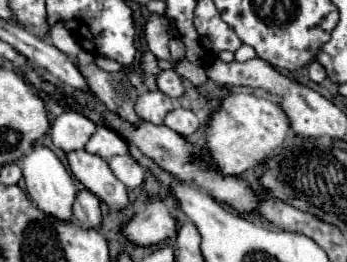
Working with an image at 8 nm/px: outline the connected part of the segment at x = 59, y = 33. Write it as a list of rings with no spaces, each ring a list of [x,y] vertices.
[[[55,23],[55,27],[51,29],[49,41],[51,41],[59,51],[63,51],[67,57],[71,57],[71,59],[75,59],[75,55],[79,53],[77,41],[71,37],[71,33],[67,31],[67,27],[63,27],[63,23]]]

